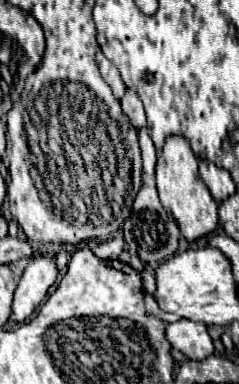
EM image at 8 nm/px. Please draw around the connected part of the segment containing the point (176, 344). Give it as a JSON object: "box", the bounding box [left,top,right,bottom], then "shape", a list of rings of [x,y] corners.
{"box":[166,320,214,360],"shape":[[[178,320],[166,328],[166,338],[172,348],[180,350],[190,360],[204,360],[204,356],[214,352],[212,338],[208,336],[206,326],[200,322]]]}

